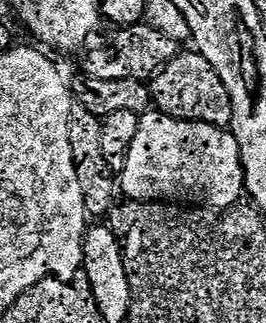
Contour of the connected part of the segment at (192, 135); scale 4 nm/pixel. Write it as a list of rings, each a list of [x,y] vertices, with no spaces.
[[[152,111],[140,116],[137,139],[133,139],[133,147],[129,147],[129,155],[125,159],[125,167],[118,170],[117,185],[131,201],[143,203],[148,200],[151,185],[159,193],[200,193],[207,197],[206,204],[216,210],[227,209],[240,200],[245,193],[245,170],[239,147],[239,140],[234,132],[218,125],[206,125],[202,119],[182,119],[174,121],[171,117],[159,117]]]

